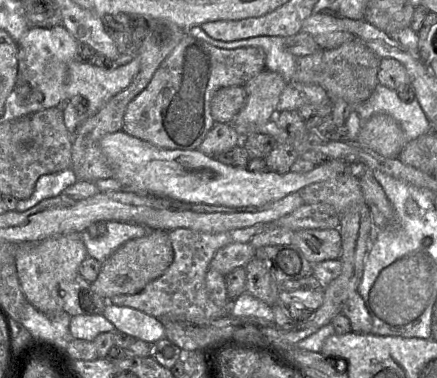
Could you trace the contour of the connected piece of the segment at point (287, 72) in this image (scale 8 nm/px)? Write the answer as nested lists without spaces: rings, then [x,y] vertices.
[[[194,26],[187,32],[190,36],[206,41],[221,49],[261,47],[266,54],[266,69],[279,73],[287,82],[291,81],[296,72],[298,57],[286,49],[284,37],[257,36],[226,42],[210,37],[201,26]]]

